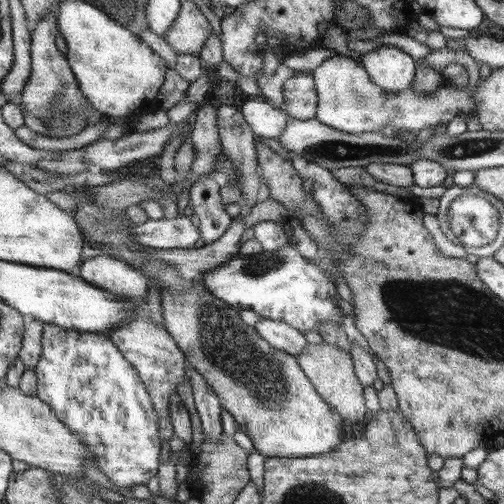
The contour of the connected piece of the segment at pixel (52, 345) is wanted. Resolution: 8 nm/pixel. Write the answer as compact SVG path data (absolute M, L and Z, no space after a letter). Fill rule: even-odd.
M42 323L42 350L35 372L36 397L55 410L61 422L86 443L88 453L94 453L98 468L119 487L146 484L160 466L159 416L137 370L106 333L64 330L53 324Z

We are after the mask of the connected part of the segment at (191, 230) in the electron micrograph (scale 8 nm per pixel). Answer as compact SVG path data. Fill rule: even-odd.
M178 216L171 220L148 220L142 224L130 226L130 237L138 243L151 248L180 249L196 248L201 234L187 216Z

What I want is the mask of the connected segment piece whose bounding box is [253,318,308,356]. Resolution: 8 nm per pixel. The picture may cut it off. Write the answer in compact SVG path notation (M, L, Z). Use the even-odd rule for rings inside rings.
M262 318L254 326L256 332L261 334L273 347L286 351L291 355L298 355L306 348L306 338L302 331L286 324L268 318Z

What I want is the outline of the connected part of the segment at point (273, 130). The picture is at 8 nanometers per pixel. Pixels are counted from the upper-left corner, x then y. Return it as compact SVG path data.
M260 97L241 98L240 112L258 137L277 138L284 131L290 114Z

